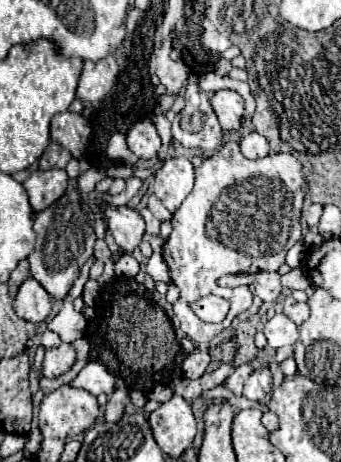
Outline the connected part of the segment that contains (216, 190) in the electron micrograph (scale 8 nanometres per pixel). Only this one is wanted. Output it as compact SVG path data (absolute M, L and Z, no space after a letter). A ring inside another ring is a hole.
M226 141L224 147L204 159L204 163L196 169L194 189L172 215L174 229L162 251L172 283L180 289L180 297L172 307L180 319L180 329L188 339L198 345L208 343L212 337L228 329L238 313L252 305L252 291L248 287L220 287L218 279L222 275L278 269L290 249L290 223L292 245L302 239L302 185L302 165L292 155L276 153L250 161L240 153L240 145L236 141ZM204 295L222 295L230 303L228 317L220 325L204 323L190 311L190 303Z

